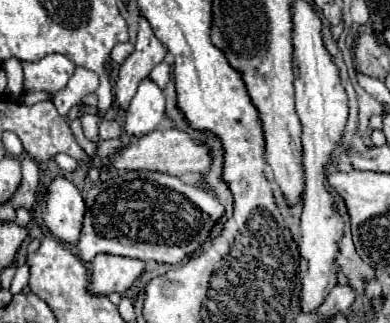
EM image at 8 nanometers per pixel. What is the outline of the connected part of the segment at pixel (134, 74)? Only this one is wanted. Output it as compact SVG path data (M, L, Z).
M141 16L135 52L121 64L119 74L115 78L113 96L115 96L115 106L119 110L127 110L131 98L137 92L139 82L145 80L159 62L163 62L165 54L167 54L165 46L155 38L149 22Z

